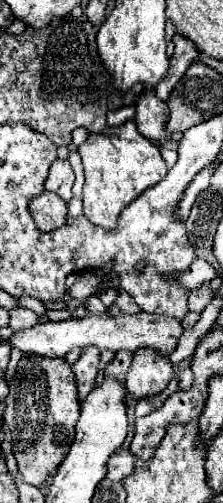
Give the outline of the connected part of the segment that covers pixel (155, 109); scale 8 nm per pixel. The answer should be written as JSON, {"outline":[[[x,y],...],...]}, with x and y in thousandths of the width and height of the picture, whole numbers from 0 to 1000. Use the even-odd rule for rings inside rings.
{"outline":[[[650,175],[641,187],[623,187],[605,203],[605,247],[641,270],[659,270],[677,282],[713,282],[749,270],[740,247],[758,235],[758,215],[740,203],[704,199],[695,179]]]}

